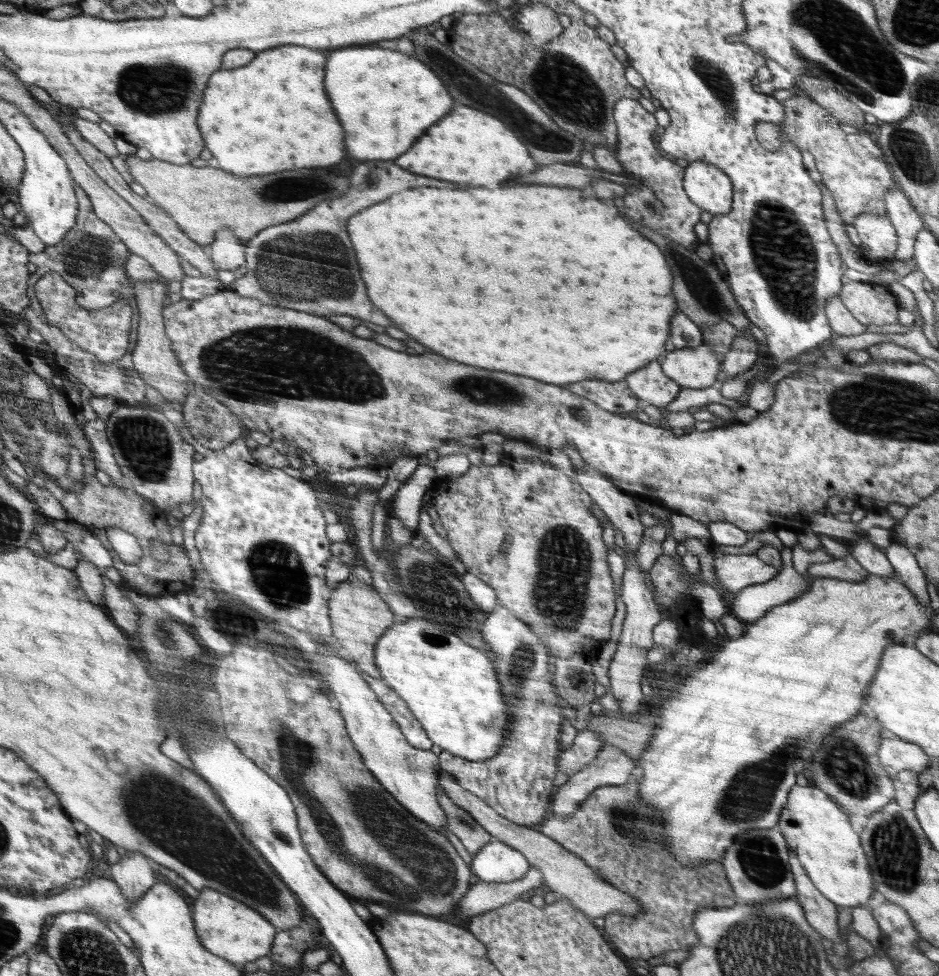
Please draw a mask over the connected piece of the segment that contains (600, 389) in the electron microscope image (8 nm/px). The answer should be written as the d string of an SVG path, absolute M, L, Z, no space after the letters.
M622 379L616 382L602 382L602 380L586 380L570 386L573 394L590 399L604 410L614 414L627 416L636 410L637 396L630 390L628 383Z

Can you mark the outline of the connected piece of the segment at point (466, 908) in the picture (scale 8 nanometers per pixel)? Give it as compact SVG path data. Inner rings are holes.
M531 867L523 878L512 882L484 882L479 880L474 883L474 886L469 886L468 892L458 906L456 916L462 914L464 918L466 916L472 918L488 912L518 899L523 892L536 890L541 884L543 884L541 870L534 867Z

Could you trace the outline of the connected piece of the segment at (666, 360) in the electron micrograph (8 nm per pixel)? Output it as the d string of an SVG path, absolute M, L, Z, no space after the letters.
M704 344L666 353L660 362L665 374L686 388L708 388L720 374L720 360Z

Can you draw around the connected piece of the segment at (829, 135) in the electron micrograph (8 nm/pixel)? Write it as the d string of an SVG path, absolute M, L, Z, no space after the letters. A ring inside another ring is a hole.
M807 95L785 99L782 106L785 106L786 116L782 126L762 124L758 126L758 138L762 138L770 150L780 150L783 142L791 140L800 147L801 152L810 152L821 174L822 183L830 191L844 222L852 224L859 214L866 212L885 214L886 193L895 190L897 186L888 170L888 164L884 162L883 150L870 140L868 133L846 134L827 109Z

